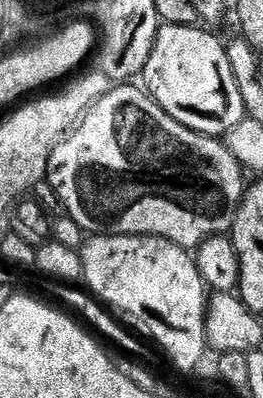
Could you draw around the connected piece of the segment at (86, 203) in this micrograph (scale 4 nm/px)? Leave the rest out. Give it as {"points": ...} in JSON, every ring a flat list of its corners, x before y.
{"points":[[118,84,90,108,81,127,53,150,47,180,62,201,64,212,86,234,166,237,184,249,196,250,207,239,232,230,245,197,246,170,231,155,224,140,183,127,144,88,135,86]]}

